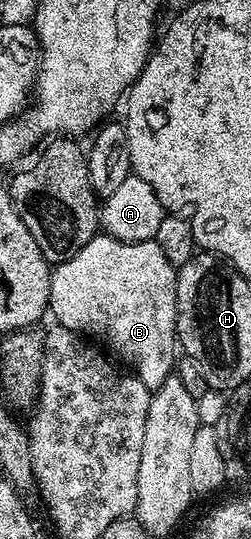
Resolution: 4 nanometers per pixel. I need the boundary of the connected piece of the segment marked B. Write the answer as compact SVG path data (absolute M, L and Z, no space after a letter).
M103 232L98 233L90 242L83 244L81 250L75 251L65 262L56 263L56 265L52 267L49 276L49 304L47 310L51 318L53 314L52 321L56 323L56 325L72 330L74 334L84 336L94 343L102 342L102 344L97 344L104 347L114 359L122 358L122 360L126 362L124 365L132 371L135 377L144 384L150 392L156 390L166 378L170 377L171 362L169 366L169 357L173 354L173 346L175 350L175 339L177 337L177 270L165 259L157 242L152 240L147 242L119 242Z

